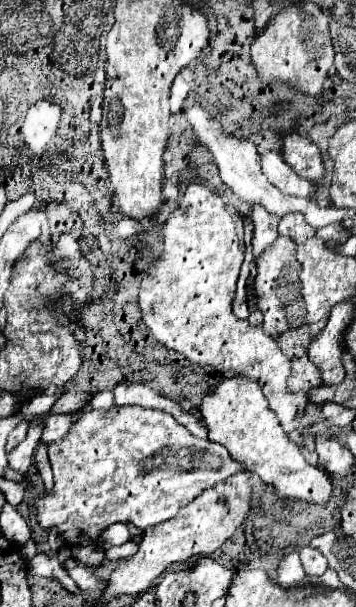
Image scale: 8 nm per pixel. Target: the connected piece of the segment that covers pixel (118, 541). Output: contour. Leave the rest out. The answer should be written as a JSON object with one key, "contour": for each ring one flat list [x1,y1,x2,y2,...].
{"contour":[[116,523,109,526,101,535,98,546,106,550,109,545,121,545,132,539,125,524]]}

